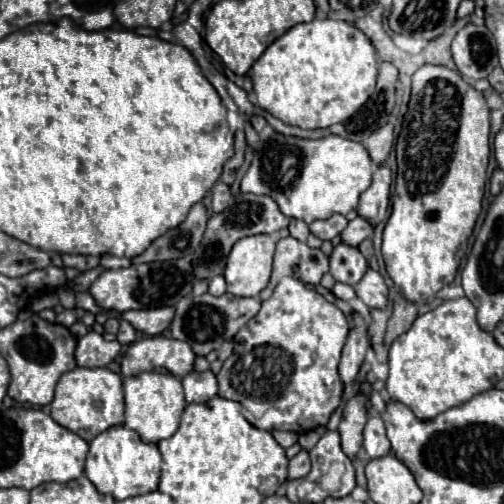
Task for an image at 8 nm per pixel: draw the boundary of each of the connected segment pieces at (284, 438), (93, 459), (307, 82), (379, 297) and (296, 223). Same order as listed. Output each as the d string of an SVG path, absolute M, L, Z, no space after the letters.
M274 430L272 436L276 438L276 442L282 446L282 448L290 448L296 440L298 440L298 434L296 432L280 432L280 430Z
M112 426L90 442L84 474L102 494L110 494L116 500L148 494L158 488L160 472L162 472L162 456L158 452L158 446L142 442L138 432L126 426Z
M344 20L296 24L274 40L250 68L258 106L274 118L300 128L328 128L344 122L370 98L376 86L378 60L362 30Z
M368 268L368 272L356 284L356 294L368 308L384 308L388 304L388 288L384 278L372 268Z
M290 220L290 226L288 226L288 230L290 230L290 234L294 236L294 238L298 238L298 240L306 240L308 238L308 224L304 222L304 220Z

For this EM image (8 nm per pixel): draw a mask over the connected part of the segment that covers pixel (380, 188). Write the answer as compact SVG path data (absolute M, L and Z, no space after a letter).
M386 164L374 166L372 186L366 192L362 192L358 202L358 214L366 218L370 224L378 224L388 218L390 184L392 184L390 168Z

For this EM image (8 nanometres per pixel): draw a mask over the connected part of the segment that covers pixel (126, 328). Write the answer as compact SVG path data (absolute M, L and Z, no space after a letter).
M120 320L120 330L118 330L118 342L120 344L132 344L136 340L136 330L132 328L130 322Z

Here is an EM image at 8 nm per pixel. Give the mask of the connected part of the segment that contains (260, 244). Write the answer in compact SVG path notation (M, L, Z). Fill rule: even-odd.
M246 236L234 244L228 254L224 278L228 292L234 296L258 296L266 288L272 270L272 256L278 236Z

